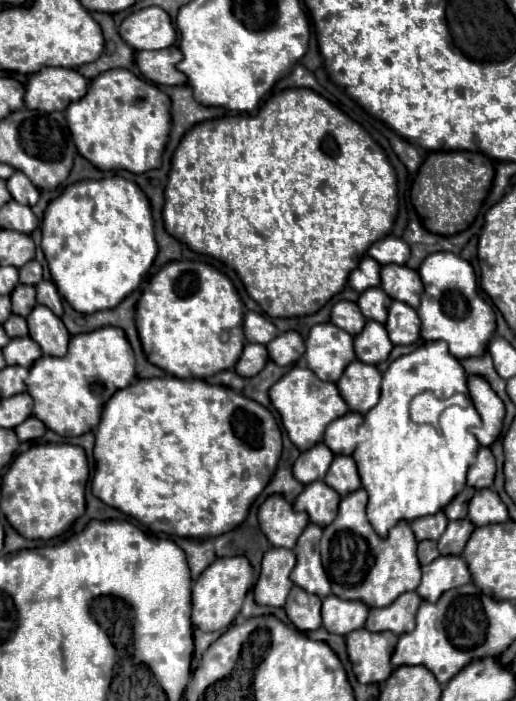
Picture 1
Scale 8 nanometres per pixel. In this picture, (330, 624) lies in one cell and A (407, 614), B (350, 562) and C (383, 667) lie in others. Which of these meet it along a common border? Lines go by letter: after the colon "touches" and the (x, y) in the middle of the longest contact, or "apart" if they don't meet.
A: touches (366, 617)
B: touches (350, 599)
C: touches (354, 629)

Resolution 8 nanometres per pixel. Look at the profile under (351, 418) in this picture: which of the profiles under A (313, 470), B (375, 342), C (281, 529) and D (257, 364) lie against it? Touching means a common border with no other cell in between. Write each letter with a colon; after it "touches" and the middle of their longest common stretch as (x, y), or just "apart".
A: touches (328, 447)
B: apart
C: apart
D: apart

